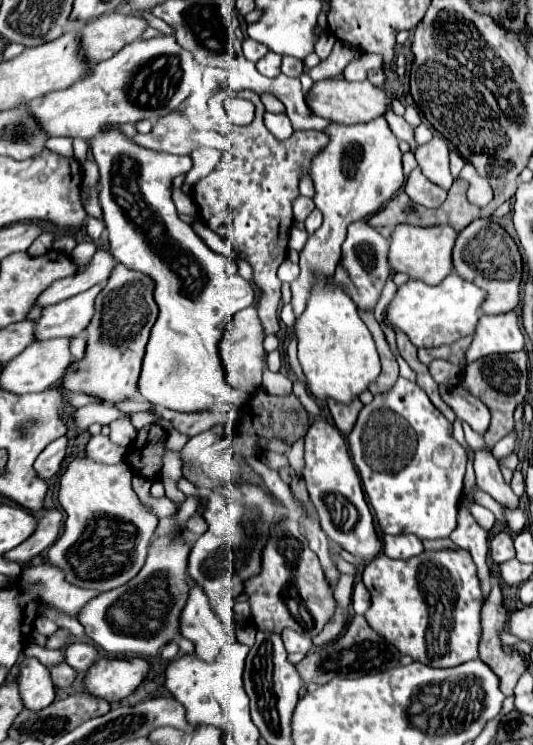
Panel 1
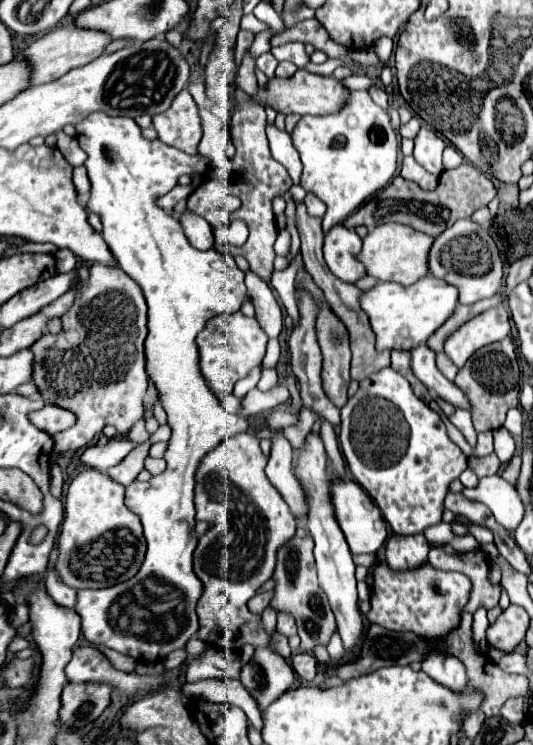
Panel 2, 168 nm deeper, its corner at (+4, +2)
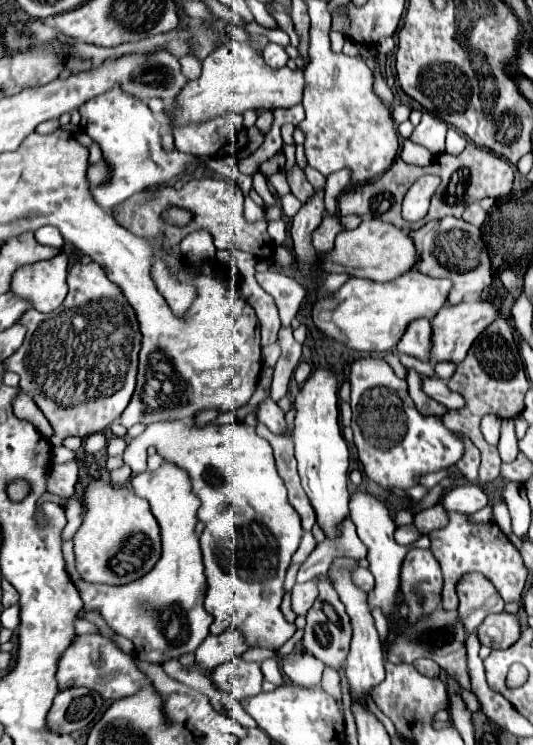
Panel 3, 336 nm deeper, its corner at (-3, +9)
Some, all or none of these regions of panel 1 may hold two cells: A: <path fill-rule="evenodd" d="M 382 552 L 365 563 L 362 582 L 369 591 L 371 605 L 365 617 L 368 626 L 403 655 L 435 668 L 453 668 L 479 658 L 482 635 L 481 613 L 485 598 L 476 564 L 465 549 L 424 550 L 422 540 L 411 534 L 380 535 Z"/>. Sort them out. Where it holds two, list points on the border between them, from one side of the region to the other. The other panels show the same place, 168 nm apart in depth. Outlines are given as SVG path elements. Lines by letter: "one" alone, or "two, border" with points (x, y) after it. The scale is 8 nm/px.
A: two, border (425, 550), (413, 556), (400, 559), (391, 558), (382, 552)

